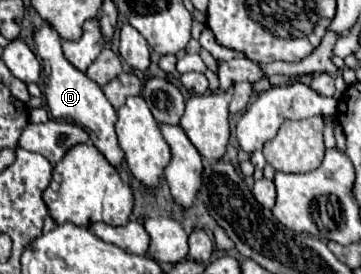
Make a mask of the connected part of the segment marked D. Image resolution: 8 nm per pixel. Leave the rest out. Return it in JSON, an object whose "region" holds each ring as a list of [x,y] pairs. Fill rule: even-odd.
{"region":[[[40,24],[34,32],[34,42],[36,42],[36,54],[42,58],[44,64],[44,94],[46,94],[46,102],[50,108],[50,114],[56,120],[72,120],[74,124],[78,124],[80,128],[84,128],[90,134],[92,144],[104,154],[104,158],[112,164],[112,166],[120,166],[124,160],[124,154],[118,146],[118,138],[114,132],[114,124],[118,120],[116,110],[112,108],[112,104],[108,102],[108,98],[104,96],[102,88],[96,82],[90,82],[90,78],[86,78],[84,72],[76,70],[62,54],[62,40],[56,34],[56,30],[50,24]]]}

